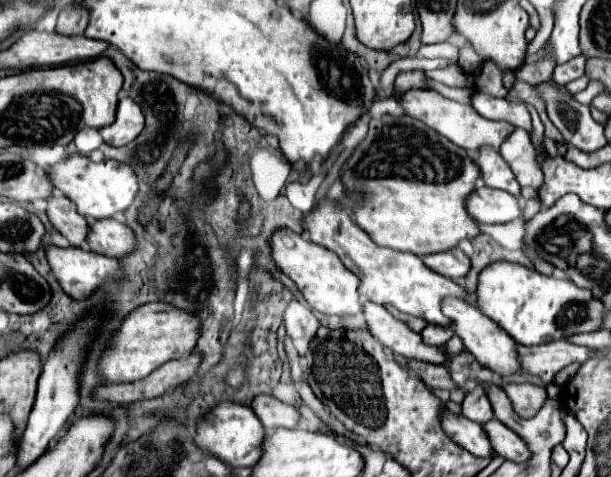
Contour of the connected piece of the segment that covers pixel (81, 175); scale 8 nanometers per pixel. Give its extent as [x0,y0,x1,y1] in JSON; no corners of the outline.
[51,154,139,220]

